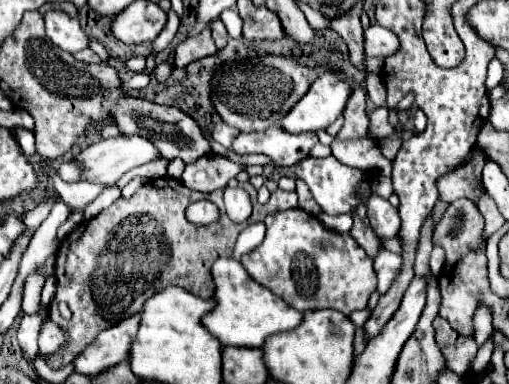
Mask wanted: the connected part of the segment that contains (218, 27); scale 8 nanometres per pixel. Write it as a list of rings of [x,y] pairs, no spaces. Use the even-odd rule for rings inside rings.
[[[215,20],[215,22],[211,22],[209,26],[211,26],[211,30],[213,30],[213,40],[215,40],[217,50],[223,50],[223,48],[227,46],[227,40],[229,40],[225,24],[223,24],[221,20]]]

